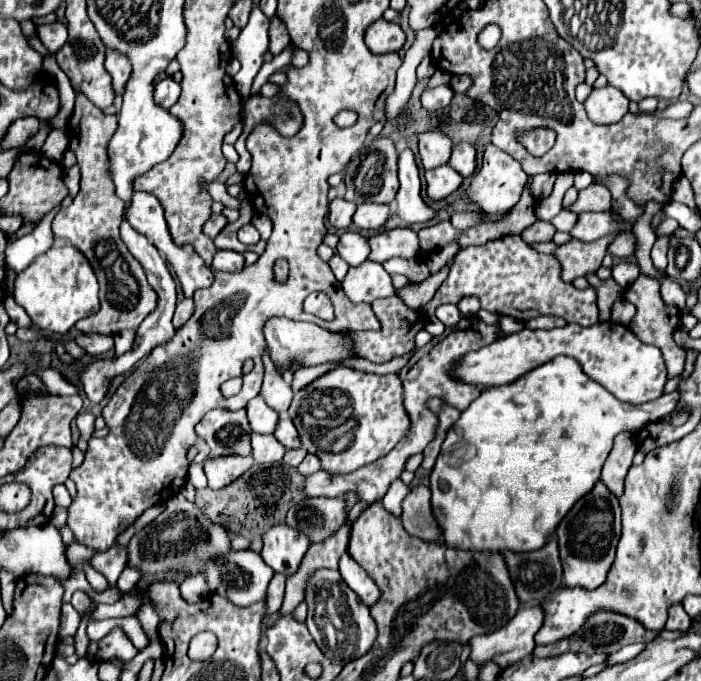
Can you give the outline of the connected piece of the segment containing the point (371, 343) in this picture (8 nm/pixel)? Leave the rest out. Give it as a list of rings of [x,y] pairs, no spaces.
[[[389,297],[389,299],[377,299],[377,301],[373,301],[373,311],[375,311],[377,319],[381,321],[381,331],[351,333],[359,357],[369,359],[373,363],[385,363],[385,361],[389,361],[393,357],[405,355],[407,351],[411,351],[415,347],[415,335],[411,333],[411,329],[419,331],[423,327],[423,321],[421,321],[421,317],[419,317],[417,311],[409,309],[399,297]]]

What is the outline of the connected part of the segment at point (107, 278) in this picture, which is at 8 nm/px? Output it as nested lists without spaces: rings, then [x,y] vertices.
[[[77,93],[75,109],[65,129],[69,133],[69,149],[75,153],[77,165],[81,169],[81,189],[73,203],[67,209],[61,209],[59,217],[53,219],[53,237],[75,245],[89,259],[101,287],[99,311],[77,321],[75,329],[81,333],[101,335],[115,335],[123,329],[137,329],[139,323],[157,307],[159,299],[153,287],[147,283],[147,277],[137,259],[133,259],[133,255],[127,253],[123,241],[119,241],[119,225],[123,221],[125,203],[115,195],[113,183],[105,173],[105,143],[109,143],[109,137],[117,129],[117,117],[105,115],[83,93]]]

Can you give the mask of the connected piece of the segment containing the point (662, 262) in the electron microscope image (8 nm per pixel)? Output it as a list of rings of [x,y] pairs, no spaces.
[[[661,237],[659,241],[655,241],[653,249],[651,249],[651,259],[653,259],[653,265],[657,269],[665,269],[667,267],[667,249],[669,249],[669,239],[667,237]]]

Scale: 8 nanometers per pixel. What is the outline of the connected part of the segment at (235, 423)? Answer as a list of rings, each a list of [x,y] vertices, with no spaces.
[[[213,409],[197,423],[195,431],[209,445],[209,457],[251,455],[251,425],[245,409]]]

